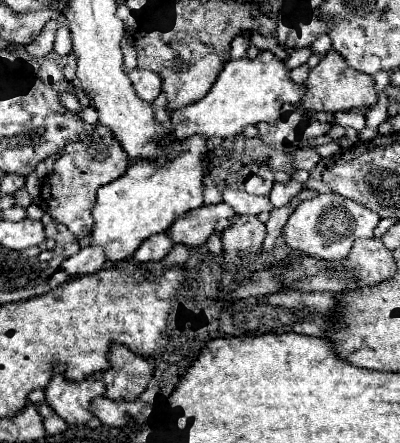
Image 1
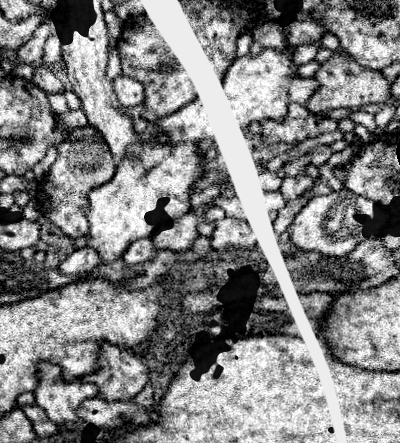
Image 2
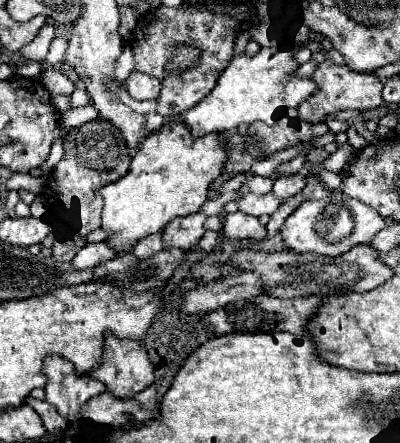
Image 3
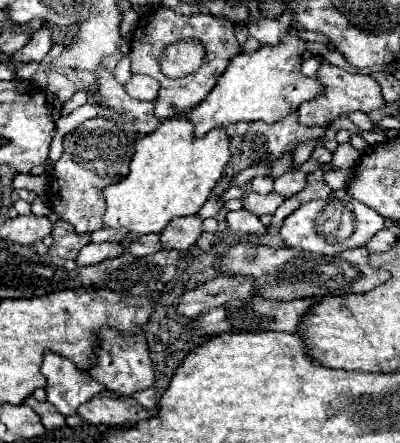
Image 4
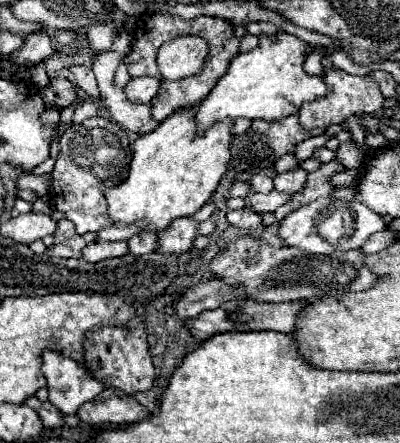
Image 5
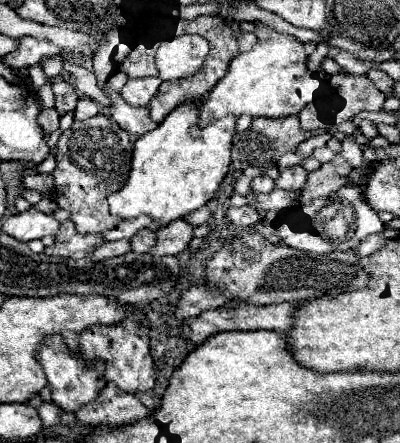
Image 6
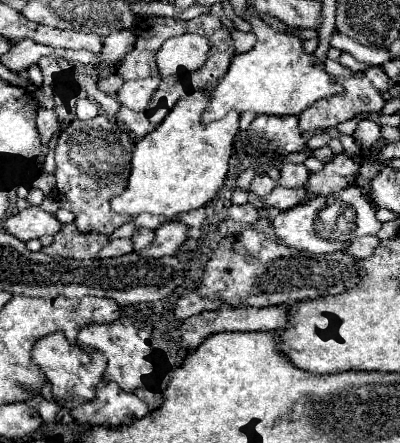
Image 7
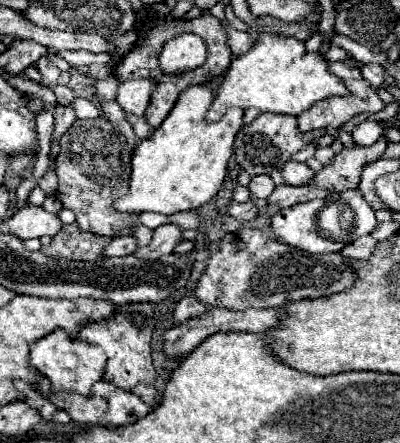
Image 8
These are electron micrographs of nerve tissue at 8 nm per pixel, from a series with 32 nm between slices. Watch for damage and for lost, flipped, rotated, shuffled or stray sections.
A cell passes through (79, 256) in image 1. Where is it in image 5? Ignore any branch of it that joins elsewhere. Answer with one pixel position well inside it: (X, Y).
(96, 253)

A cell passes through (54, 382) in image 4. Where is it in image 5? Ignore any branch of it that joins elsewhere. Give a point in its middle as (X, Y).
(70, 384)

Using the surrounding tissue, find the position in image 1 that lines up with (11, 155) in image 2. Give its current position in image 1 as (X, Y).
(15, 154)

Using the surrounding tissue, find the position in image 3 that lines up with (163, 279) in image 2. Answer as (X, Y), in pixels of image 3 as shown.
(172, 276)

